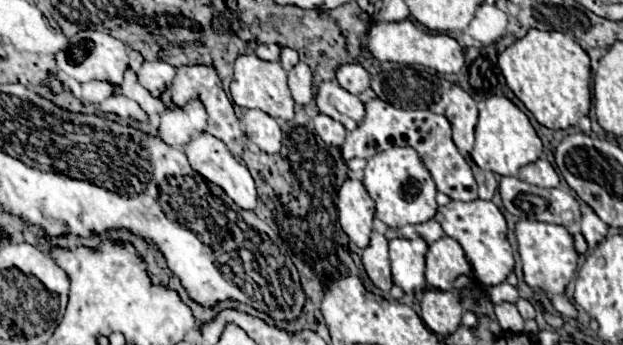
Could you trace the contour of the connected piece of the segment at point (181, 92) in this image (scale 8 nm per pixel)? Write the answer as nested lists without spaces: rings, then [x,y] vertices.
[[[192,65],[192,67],[180,67],[176,71],[176,79],[172,83],[174,87],[174,103],[182,105],[186,103],[190,97],[200,97],[200,101],[204,103],[206,111],[208,111],[208,131],[216,137],[220,137],[228,149],[232,151],[234,157],[240,157],[244,151],[244,133],[242,133],[242,125],[236,119],[234,111],[232,111],[232,101],[230,97],[224,93],[220,79],[214,71],[214,67],[206,67],[206,65]]]

